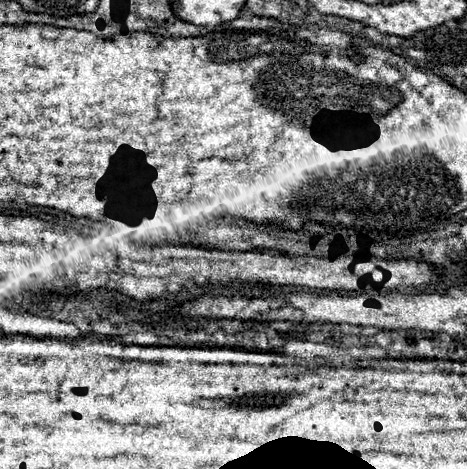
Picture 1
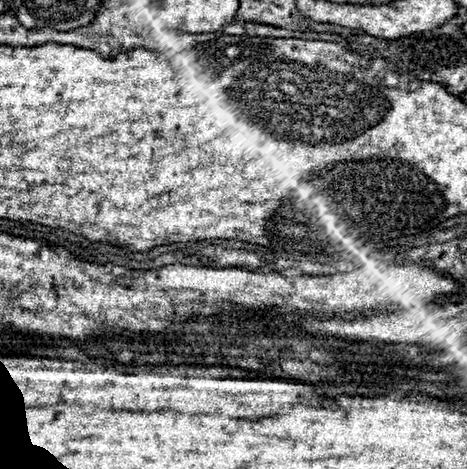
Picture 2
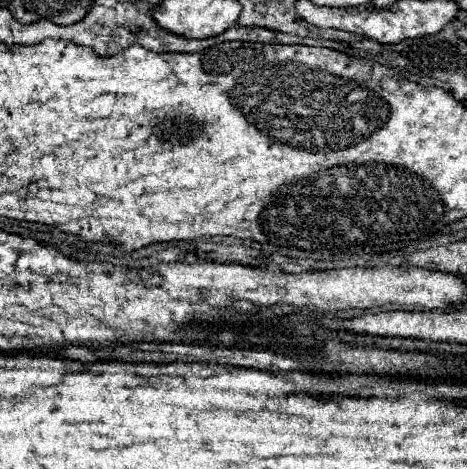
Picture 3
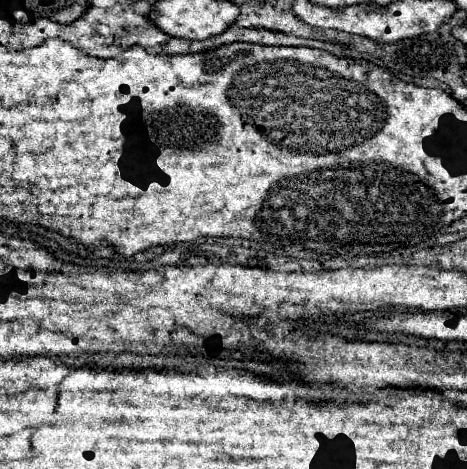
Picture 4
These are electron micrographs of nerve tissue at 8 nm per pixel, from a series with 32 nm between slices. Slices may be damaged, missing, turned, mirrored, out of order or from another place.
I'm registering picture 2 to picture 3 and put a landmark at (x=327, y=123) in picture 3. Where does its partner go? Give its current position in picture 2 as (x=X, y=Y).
(x=324, y=119)

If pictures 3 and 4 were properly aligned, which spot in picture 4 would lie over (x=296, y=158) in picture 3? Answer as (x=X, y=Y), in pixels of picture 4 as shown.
(x=296, y=158)

